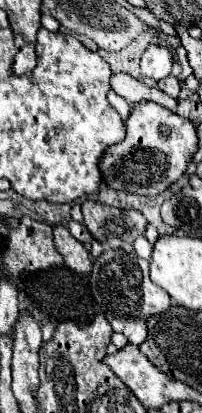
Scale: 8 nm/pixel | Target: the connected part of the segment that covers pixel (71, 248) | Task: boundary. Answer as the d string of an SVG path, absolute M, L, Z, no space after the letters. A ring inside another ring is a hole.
M64 226L54 228L54 244L56 244L58 252L64 256L64 262L72 272L84 276L92 270L90 252Z

